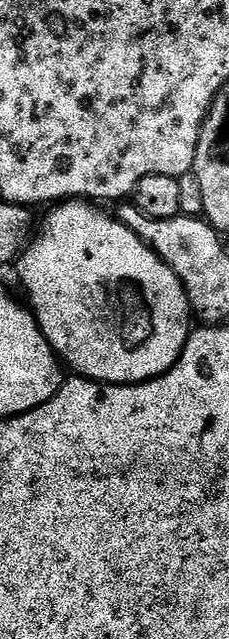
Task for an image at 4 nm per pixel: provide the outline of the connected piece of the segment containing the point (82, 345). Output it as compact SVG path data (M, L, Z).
M78 197L51 206L47 210L50 212L47 213L46 220L43 223L41 220L40 226L37 228L37 238L22 252L17 260L16 268L18 267L18 275L22 278L27 293L30 294L28 303L38 319L38 324L42 327L42 332L45 333L47 341L54 346L55 351L64 360L65 366L69 370L70 367L74 370L71 372L87 379L97 379L100 383L143 383L172 370L174 363L180 357L180 353L184 349L192 330L192 324L190 324L190 319L192 320L190 296L186 294L186 288L178 280L178 274L152 250L150 244L144 242L132 228L126 226L115 216L114 220L112 216L105 215L104 212L97 211L94 207L97 206L93 202L83 201Z

